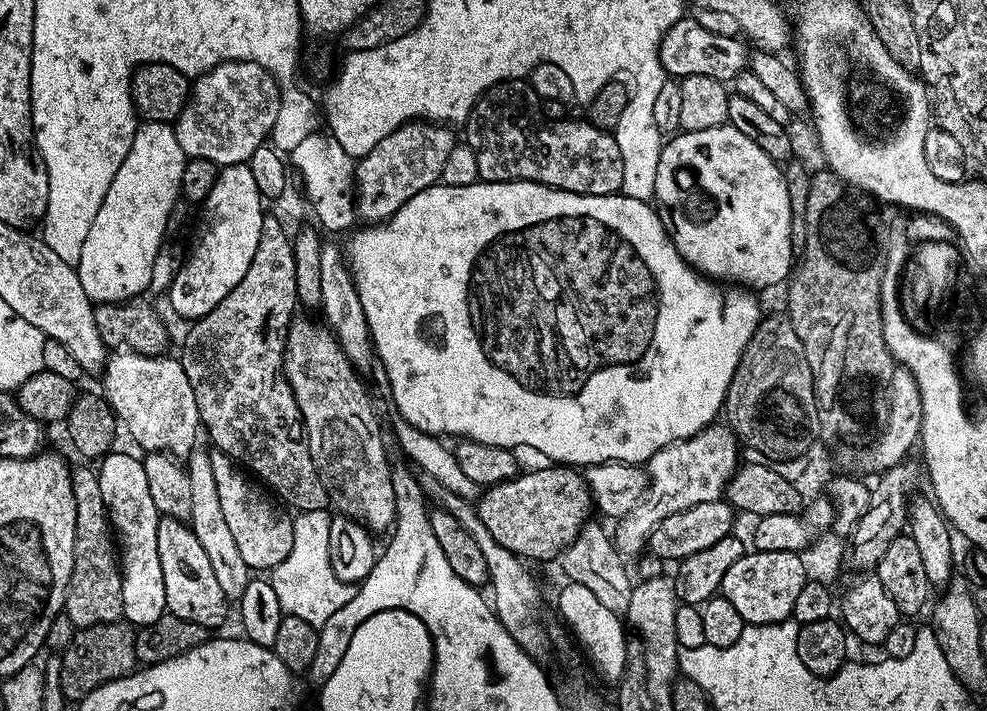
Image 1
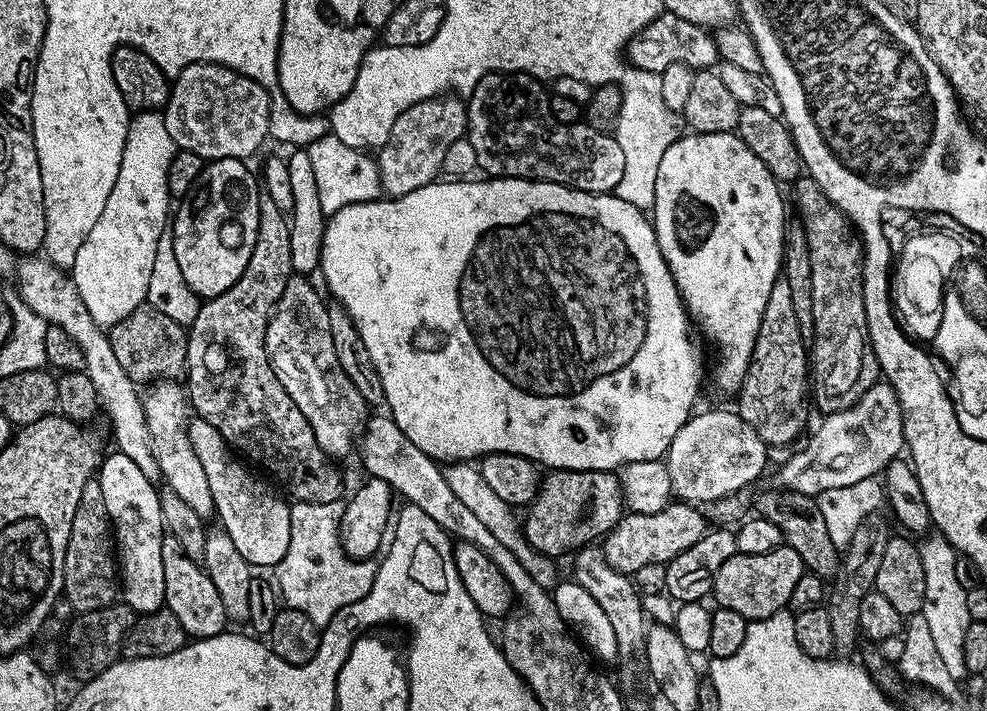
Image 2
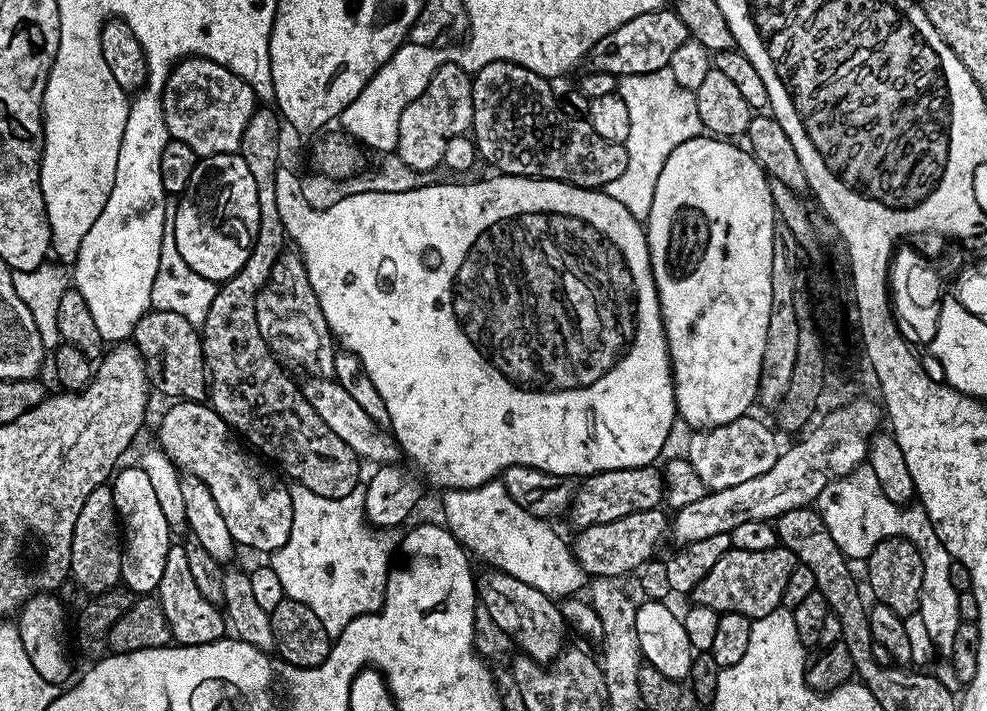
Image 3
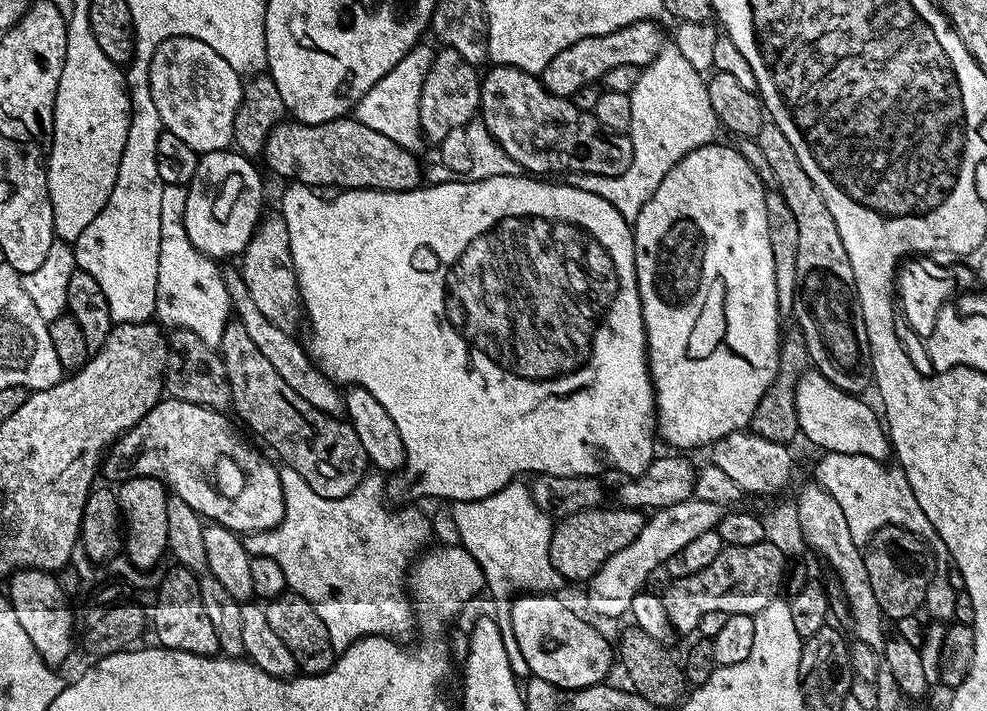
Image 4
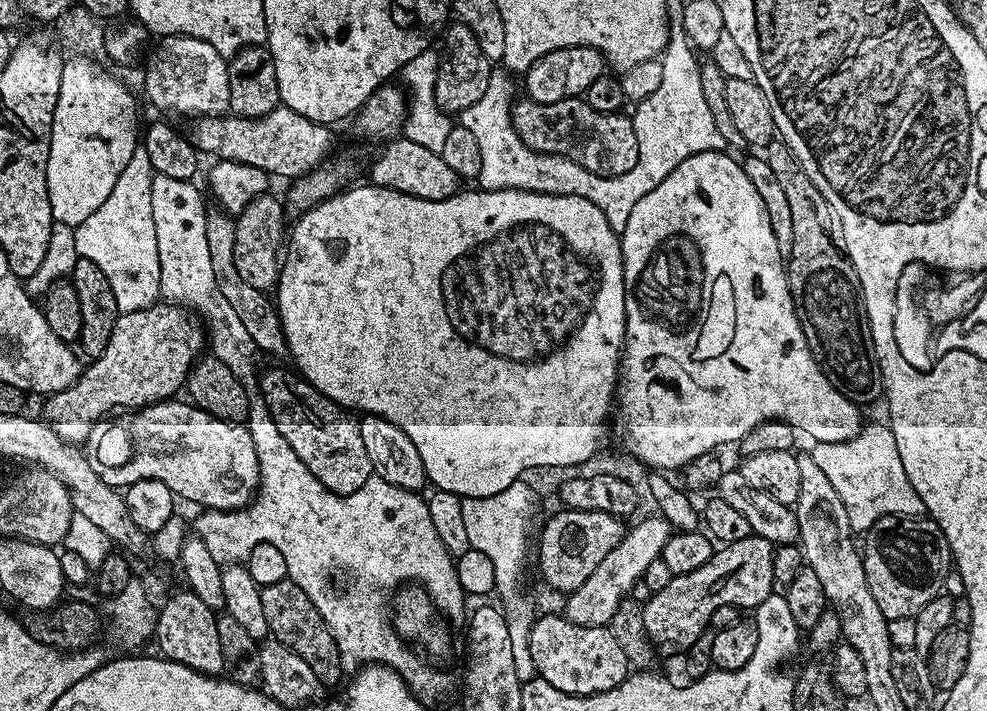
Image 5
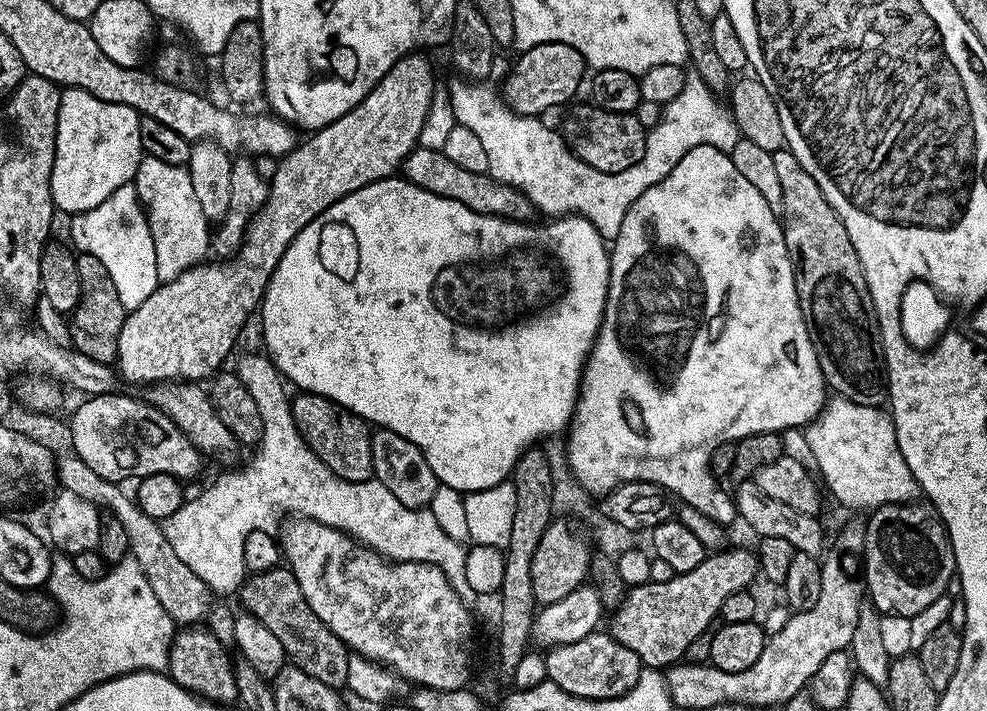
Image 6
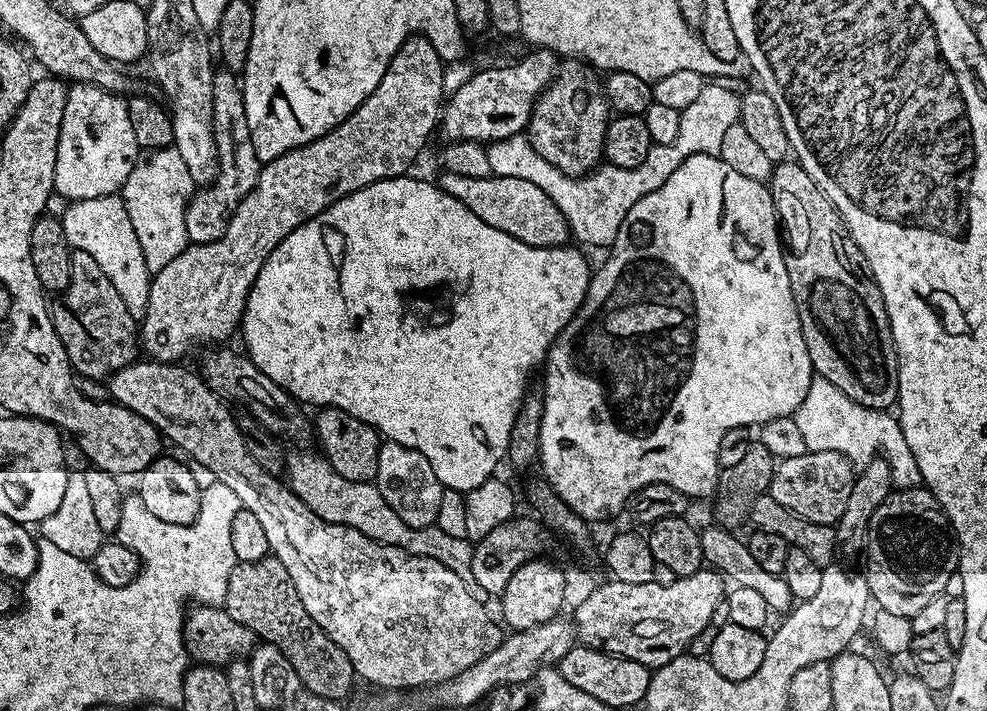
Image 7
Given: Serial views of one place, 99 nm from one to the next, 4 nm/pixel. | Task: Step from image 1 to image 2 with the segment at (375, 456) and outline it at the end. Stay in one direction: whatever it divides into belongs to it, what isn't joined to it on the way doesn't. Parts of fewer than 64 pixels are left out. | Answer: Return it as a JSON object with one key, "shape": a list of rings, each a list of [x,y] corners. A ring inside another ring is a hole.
{"shape":[[[296,274],[289,280],[286,290],[282,290],[282,298],[278,298],[276,309],[266,326],[266,350],[278,382],[282,382],[294,406],[298,406],[298,410],[302,410],[302,414],[310,422],[318,446],[333,461],[340,462],[339,460],[346,459],[351,452],[353,455],[358,437],[363,433],[364,425],[370,416],[370,410],[364,401],[365,393],[358,386],[354,386],[354,382],[350,382],[346,370],[342,370],[338,362],[330,330],[328,304],[316,293],[316,288],[310,281],[312,280]]]}

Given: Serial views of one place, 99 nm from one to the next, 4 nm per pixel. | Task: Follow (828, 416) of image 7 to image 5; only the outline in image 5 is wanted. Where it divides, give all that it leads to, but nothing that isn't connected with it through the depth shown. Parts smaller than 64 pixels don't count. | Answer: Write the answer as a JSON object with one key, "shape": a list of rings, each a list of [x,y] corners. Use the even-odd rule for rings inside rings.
{"shape":[[[865,423],[852,440],[817,443],[815,447],[810,455],[825,472],[826,479],[834,485],[834,490],[838,490],[838,498],[842,498],[842,506],[846,506],[846,518],[850,518],[853,533],[867,533],[878,518],[919,517],[924,512],[918,490],[914,490],[914,486],[910,486],[910,478],[906,478],[906,470],[898,454],[898,442],[894,442],[894,434],[887,423]]]}

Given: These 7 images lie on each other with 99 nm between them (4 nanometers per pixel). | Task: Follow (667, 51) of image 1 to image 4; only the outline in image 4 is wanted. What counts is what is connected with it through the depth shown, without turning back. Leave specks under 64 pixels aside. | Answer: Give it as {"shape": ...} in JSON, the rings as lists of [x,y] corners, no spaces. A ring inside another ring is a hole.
{"shape":[[[639,20],[610,34],[587,36],[574,42],[574,46],[566,46],[562,54],[554,54],[554,58],[550,58],[550,66],[543,70],[545,90],[553,92],[555,96],[570,98],[582,90],[582,86],[603,81],[607,72],[618,66],[634,66],[638,69],[647,67],[654,62],[666,41],[666,35],[658,25],[656,20]]]}

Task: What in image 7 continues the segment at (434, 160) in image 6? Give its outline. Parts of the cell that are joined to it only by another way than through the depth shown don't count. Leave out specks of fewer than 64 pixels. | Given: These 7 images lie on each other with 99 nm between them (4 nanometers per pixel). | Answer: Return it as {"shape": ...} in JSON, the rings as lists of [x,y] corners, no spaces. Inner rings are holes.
{"shape":[[[444,172],[439,177],[440,189],[450,198],[458,198],[470,214],[478,214],[486,226],[494,226],[494,230],[502,230],[502,234],[510,234],[510,238],[518,238],[518,242],[526,242],[526,246],[539,248],[558,248],[567,245],[570,240],[568,223],[550,202],[550,194],[545,194],[534,182],[526,182],[526,178],[487,176],[486,178],[462,178],[462,174]]]}

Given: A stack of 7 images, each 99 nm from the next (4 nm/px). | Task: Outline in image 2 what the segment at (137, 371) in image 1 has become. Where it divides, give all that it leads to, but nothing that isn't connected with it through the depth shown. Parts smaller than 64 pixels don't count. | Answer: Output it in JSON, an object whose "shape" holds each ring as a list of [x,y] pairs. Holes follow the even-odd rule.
{"shape":[[[163,378],[149,383],[147,388],[148,393],[145,391],[142,396],[144,413],[163,483],[178,494],[196,514],[203,518],[211,517],[216,511],[214,494],[210,490],[210,478],[206,478],[206,470],[202,462],[198,462],[198,454],[194,454],[190,431],[190,401],[185,389],[177,381]]]}

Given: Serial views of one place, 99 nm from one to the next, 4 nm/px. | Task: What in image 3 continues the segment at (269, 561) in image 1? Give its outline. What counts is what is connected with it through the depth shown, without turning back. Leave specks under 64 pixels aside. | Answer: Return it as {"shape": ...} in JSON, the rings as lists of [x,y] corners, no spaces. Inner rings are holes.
{"shape":[[[185,400],[173,404],[176,405],[160,420],[158,447],[176,463],[181,473],[196,475],[206,484],[241,549],[253,548],[271,554],[286,546],[292,525],[289,485],[270,469],[263,468],[259,459],[251,460],[249,449],[207,403]]]}

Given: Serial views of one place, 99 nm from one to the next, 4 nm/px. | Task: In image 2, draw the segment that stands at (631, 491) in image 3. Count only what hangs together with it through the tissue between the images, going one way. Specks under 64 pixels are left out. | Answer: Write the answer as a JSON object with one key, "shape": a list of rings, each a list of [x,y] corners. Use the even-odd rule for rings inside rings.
{"shape":[[[552,470],[547,475],[540,481],[539,492],[527,505],[528,517],[522,520],[524,536],[534,551],[549,558],[575,553],[607,536],[625,515],[620,477],[615,471]]]}

